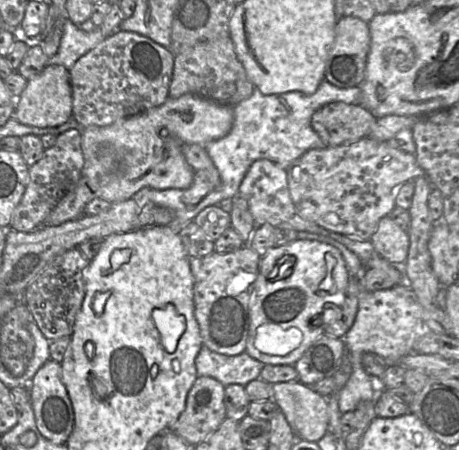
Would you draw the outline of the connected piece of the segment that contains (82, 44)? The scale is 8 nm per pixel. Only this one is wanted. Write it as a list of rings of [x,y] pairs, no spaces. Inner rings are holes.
[[[66,18],[58,51],[49,62],[60,64],[70,70],[79,58],[107,37],[99,27],[85,32]]]

